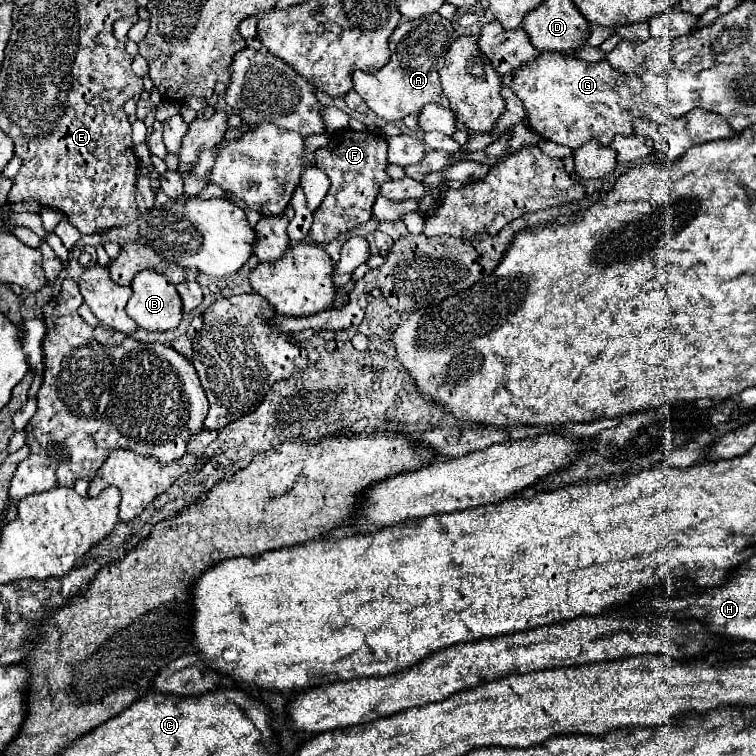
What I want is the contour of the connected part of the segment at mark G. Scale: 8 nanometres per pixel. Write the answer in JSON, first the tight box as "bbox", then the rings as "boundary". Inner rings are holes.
{"bbox":[511,52,671,150],"boundary":[[[541,52],[535,62],[529,62],[515,72],[515,80],[513,80],[511,88],[515,90],[515,94],[521,98],[523,106],[525,106],[529,126],[541,138],[569,146],[571,150],[583,146],[591,138],[597,138],[599,142],[603,142],[603,146],[609,146],[611,138],[617,134],[631,136],[633,120],[637,120],[637,118],[649,118],[653,122],[671,120],[671,118],[667,118],[667,114],[663,114],[663,110],[659,110],[659,106],[655,106],[649,100],[649,94],[637,74],[625,74],[621,70],[615,70],[607,60],[591,64],[591,62],[579,60],[575,56],[565,56],[559,52]]]}

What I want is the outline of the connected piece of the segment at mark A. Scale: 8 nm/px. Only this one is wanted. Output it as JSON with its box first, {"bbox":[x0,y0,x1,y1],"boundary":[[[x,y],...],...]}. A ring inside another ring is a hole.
{"bbox":[353,14,455,122],"boundary":[[[435,14],[401,22],[401,26],[391,34],[389,48],[391,60],[377,72],[353,72],[353,90],[367,102],[367,106],[383,120],[395,122],[409,114],[419,114],[425,104],[439,104],[449,108],[439,82],[439,70],[445,64],[445,54],[455,40],[451,20]]]}

